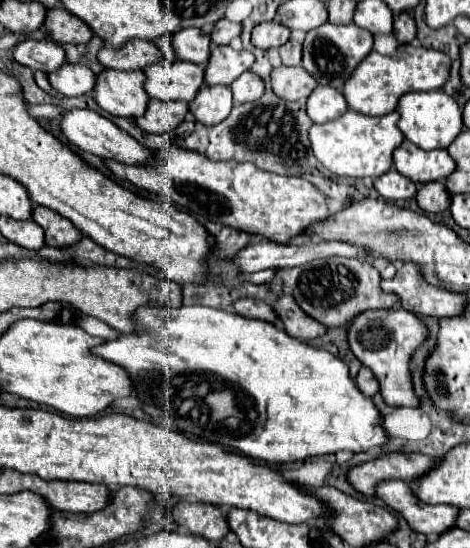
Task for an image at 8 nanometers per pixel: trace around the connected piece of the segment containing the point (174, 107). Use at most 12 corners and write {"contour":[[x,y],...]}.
{"contour":[[150,100],[136,124],[150,134],[178,128],[188,104]]}

